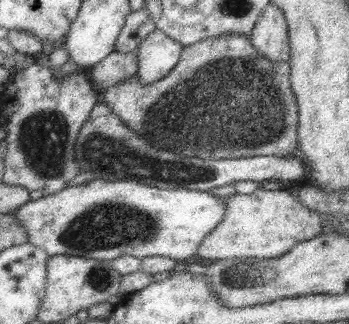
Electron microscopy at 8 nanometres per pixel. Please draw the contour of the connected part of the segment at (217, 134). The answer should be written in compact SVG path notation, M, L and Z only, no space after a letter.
M231 33L183 46L180 61L162 78L142 85L137 75L105 89L103 103L120 121L158 149L200 159L290 156L297 150L297 103L289 84L289 63L271 63L254 49L249 36Z

